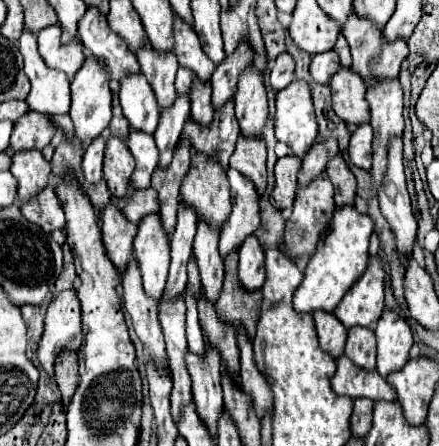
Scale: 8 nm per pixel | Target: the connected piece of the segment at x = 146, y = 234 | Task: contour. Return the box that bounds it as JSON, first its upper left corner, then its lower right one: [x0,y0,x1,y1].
[133,213,169,299]

